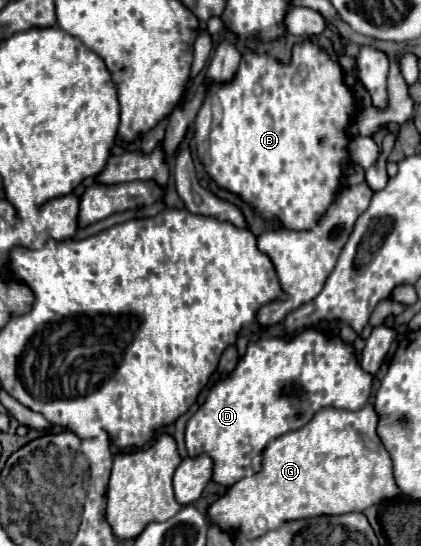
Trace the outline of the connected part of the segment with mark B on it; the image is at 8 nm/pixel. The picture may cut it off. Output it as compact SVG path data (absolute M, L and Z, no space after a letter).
M302 42L296 44L292 48L292 62L290 64L280 64L278 60L266 56L266 54L256 54L256 52L248 52L242 56L240 68L238 68L238 76L234 76L232 82L228 84L214 84L208 88L206 100L194 120L196 126L196 134L194 134L194 142L198 148L198 158L204 164L204 170L214 178L214 182L230 192L240 194L248 204L252 204L256 210L262 212L262 216L266 220L278 218L286 228L292 230L308 230L312 228L324 214L324 210L330 206L330 202L334 200L336 190L340 188L340 172L344 170L344 166L348 164L348 152L346 152L346 144L348 144L348 134L346 128L350 124L350 120L356 116L356 100L352 96L352 90L344 84L342 78L342 68L338 62L330 60L330 56L314 42Z

